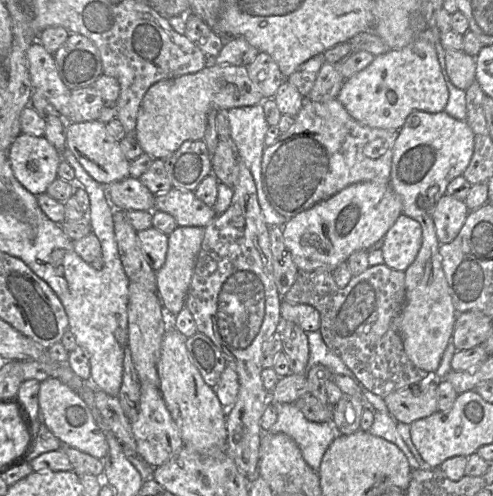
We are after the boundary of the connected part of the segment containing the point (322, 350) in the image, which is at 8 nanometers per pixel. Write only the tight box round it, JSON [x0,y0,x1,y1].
[306,332,368,390]

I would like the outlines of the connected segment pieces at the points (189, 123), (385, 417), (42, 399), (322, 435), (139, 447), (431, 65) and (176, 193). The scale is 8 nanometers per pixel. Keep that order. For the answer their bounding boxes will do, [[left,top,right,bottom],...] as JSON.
[[134,62,264,159],[368,411,432,470],[38,377,108,459],[269,403,340,473],[131,384,184,468],[337,23,449,131],[154,187,216,227]]

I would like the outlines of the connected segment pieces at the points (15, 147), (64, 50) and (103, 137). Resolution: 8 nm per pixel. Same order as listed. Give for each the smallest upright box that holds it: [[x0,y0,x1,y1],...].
[[7,133,62,196],[53,33,103,90],[66,120,130,186]]

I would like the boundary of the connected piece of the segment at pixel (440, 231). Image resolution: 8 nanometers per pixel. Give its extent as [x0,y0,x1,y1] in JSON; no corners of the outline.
[433,194,469,244]

